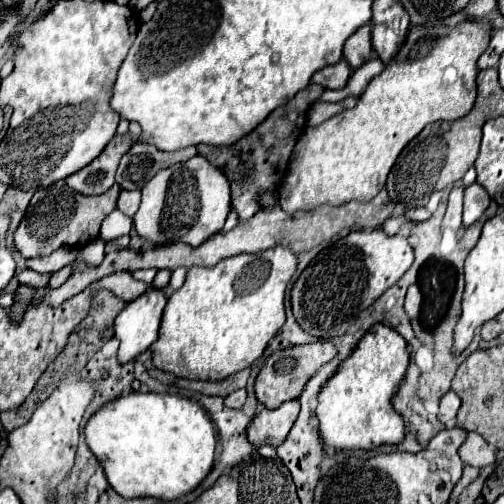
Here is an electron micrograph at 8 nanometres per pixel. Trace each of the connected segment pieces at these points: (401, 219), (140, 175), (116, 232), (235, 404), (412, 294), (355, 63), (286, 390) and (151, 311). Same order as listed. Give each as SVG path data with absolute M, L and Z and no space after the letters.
M400 214L400 216L392 216L392 218L388 218L388 222L384 222L382 228L384 228L386 234L392 236L392 234L396 234L404 224L406 224L406 216Z
M136 142L130 152L120 160L116 182L124 190L142 190L142 186L162 168L168 168L178 162L186 162L196 156L196 148L182 148L176 152L162 152L152 144Z
M114 210L112 214L108 214L102 222L102 232L100 232L100 238L102 240L114 240L118 236L124 236L124 234L130 234L132 230L132 218L126 216L124 212L120 210Z
M240 388L240 390L232 392L230 396L226 396L224 402L226 402L226 406L230 406L230 408L242 408L242 404L246 402L246 390Z
M410 286L408 294L406 294L406 314L410 318L416 318L420 312L420 306L422 306L422 294L420 294L418 286Z
M362 26L360 30L356 30L356 34L352 34L352 38L348 38L348 42L344 44L344 58L354 70L368 62L372 58L372 52L374 48L370 26Z
M320 340L314 344L302 344L302 346L290 346L284 350L274 352L264 368L260 370L258 378L256 378L256 398L258 402L262 402L266 408L278 408L282 402L286 400L294 400L302 394L306 382L332 358L336 358L336 346L328 340Z
M148 290L144 298L128 302L114 322L114 336L120 340L118 362L134 362L158 338L166 296L162 290Z

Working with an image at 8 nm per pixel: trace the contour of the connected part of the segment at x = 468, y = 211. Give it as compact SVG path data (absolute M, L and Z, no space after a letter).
M478 182L468 186L464 190L464 228L470 228L484 214L488 204L490 196Z

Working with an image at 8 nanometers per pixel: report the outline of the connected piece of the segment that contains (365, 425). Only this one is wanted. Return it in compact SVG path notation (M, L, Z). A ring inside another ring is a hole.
M378 324L360 340L350 358L326 382L318 394L318 432L328 452L346 452L356 448L374 450L382 444L396 446L404 440L406 428L402 416L394 410L392 398L404 380L408 368L406 342L390 326Z

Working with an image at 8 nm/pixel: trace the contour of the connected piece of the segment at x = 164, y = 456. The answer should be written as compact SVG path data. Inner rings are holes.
M130 392L100 408L84 428L86 444L102 464L110 486L124 498L156 498L156 500L176 500L190 494L212 470L218 434L210 414L194 400L156 394L156 392Z

